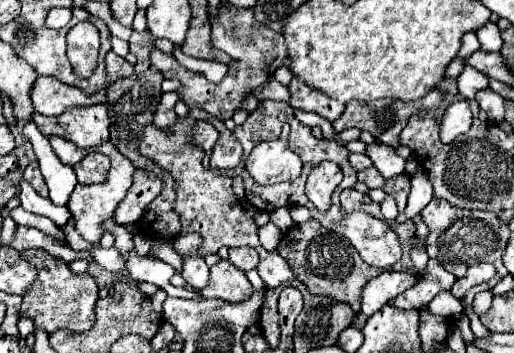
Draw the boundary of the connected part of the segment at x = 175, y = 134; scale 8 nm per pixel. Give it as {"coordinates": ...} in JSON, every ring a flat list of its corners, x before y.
{"coordinates":[[190,110,186,120,178,120,172,128,168,128,172,132,172,136,168,136,162,128,154,128,154,126,146,126,144,136,140,140,140,152,148,158,152,158,158,166,166,168,174,180,176,180,176,206,174,210,180,216,180,224,182,224,182,232,180,234,188,234,188,232,198,232,204,238,204,244,200,248,200,254,216,254,222,246,228,248,238,248,238,246,252,246,258,250,260,254,260,266,258,272,262,274,262,280,268,288,276,288,284,282,292,282,294,274,288,266,288,262,274,252,268,252,260,246,258,238,258,226,252,218,252,214,248,214,248,210,238,202,238,198,232,192,232,178,228,176,220,176,214,174,210,170,206,170,202,166,202,158,204,158,204,150,200,146,192,146,190,144,190,136,192,136,192,128,198,120,208,120,212,122,218,132,226,132,228,128,224,126,222,120,212,118,208,114,204,114,202,110]]}

